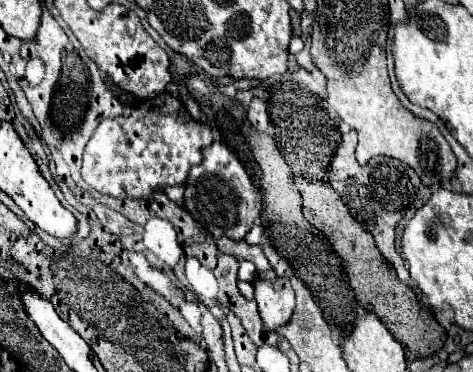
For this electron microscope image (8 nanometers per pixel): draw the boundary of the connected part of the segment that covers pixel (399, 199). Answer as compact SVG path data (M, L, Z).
M353 130L341 136L341 144L337 146L337 152L329 164L329 184L347 204L353 218L373 234L379 252L395 268L399 280L411 284L409 270L405 268L405 260L401 254L395 252L397 222L405 216L407 210L405 202L409 202L409 198L415 196L415 188L407 176L407 168L403 164L397 164L397 160L389 160L383 156L375 156L367 166L359 166L355 160L355 146L357 146L357 134Z

